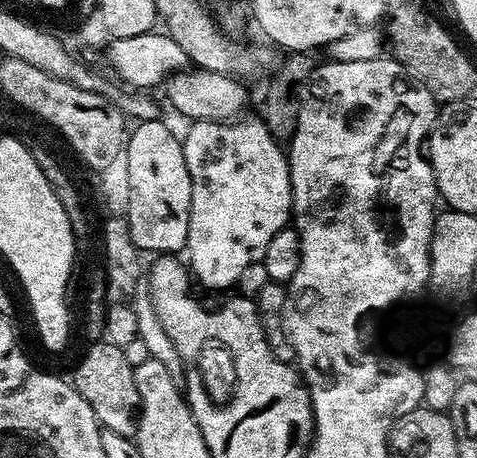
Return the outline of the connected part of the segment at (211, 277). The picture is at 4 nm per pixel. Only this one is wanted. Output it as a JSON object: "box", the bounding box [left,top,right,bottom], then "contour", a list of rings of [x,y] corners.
{"box":[182,118,294,288],"contour":[[[239,118],[233,122],[217,124],[216,122],[204,122],[203,120],[193,121],[189,125],[186,136],[182,140],[184,150],[184,162],[188,166],[188,178],[192,178],[192,206],[190,207],[190,217],[188,218],[188,238],[186,239],[185,255],[190,255],[188,268],[193,279],[198,280],[206,288],[234,288],[239,283],[244,270],[252,263],[261,261],[264,258],[264,250],[268,250],[268,242],[272,242],[275,234],[280,234],[280,230],[287,227],[292,220],[292,209],[294,199],[292,198],[292,182],[290,181],[290,161],[283,145],[274,139],[261,119],[246,120]]]}

